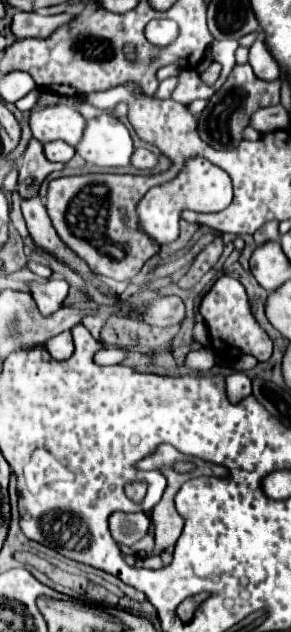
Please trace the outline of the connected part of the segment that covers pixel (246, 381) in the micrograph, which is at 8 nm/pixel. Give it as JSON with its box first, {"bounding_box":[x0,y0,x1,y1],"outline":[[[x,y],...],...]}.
{"bounding_box":[226,373,251,403],"outline":[[[233,373],[226,377],[226,391],[229,401],[239,403],[243,397],[251,395],[251,379],[245,373]]]}

